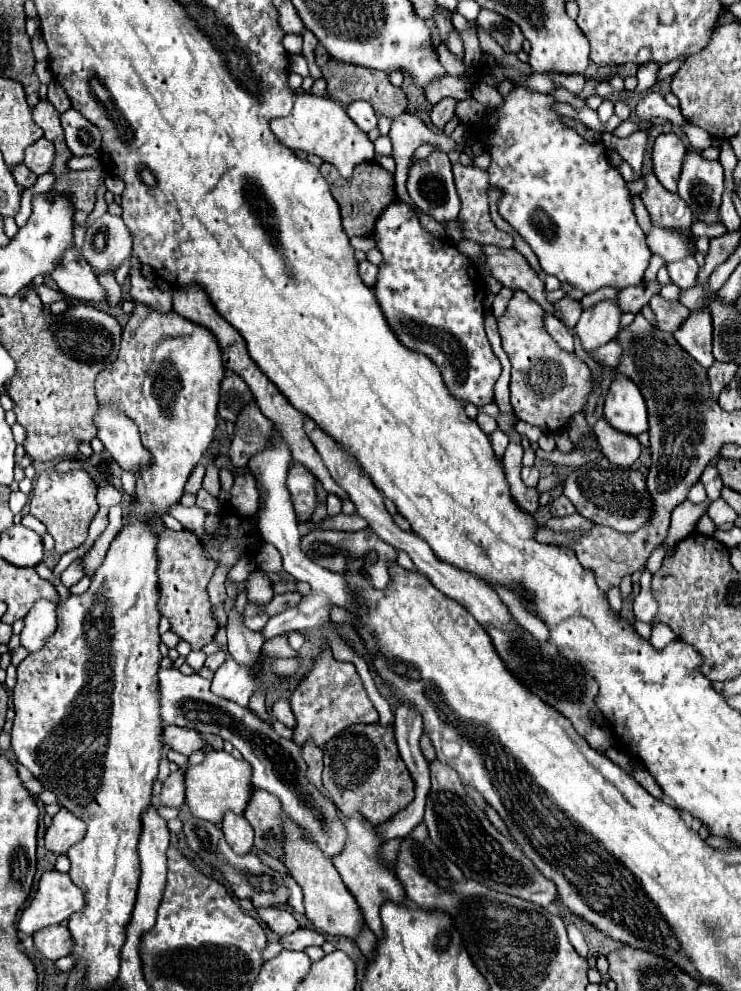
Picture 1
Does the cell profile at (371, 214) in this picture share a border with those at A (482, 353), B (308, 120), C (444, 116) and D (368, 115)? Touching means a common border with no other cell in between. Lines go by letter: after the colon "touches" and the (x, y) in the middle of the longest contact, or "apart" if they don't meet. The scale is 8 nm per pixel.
A: touches (380, 214)
B: touches (353, 169)
C: apart
D: apart

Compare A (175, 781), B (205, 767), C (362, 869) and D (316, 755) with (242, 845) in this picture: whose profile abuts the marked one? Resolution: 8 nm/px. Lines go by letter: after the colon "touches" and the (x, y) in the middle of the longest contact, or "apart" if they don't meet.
A: apart
B: touches (232, 811)
C: apart
D: apart

